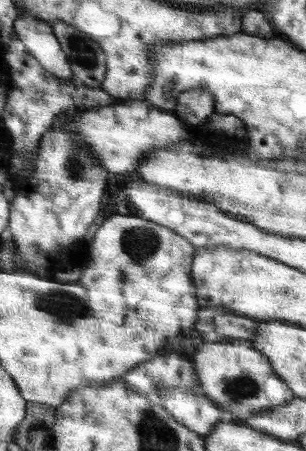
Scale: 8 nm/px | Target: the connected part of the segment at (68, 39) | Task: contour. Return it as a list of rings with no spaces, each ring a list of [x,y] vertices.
[[[63,21],[52,25],[60,46],[72,64],[76,81],[91,88],[100,88],[108,71],[108,57],[97,41]]]

